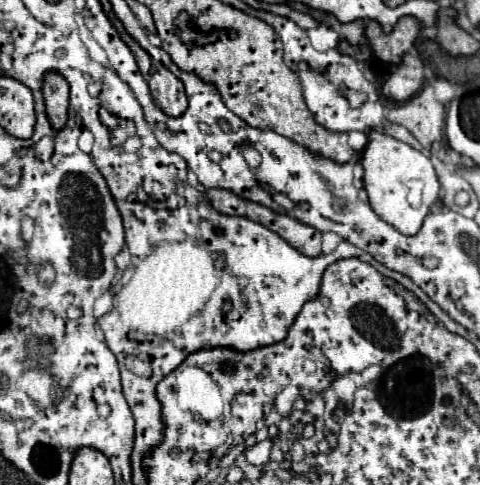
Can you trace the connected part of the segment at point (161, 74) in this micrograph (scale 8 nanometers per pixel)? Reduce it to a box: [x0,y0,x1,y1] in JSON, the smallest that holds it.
[139,60,187,116]

